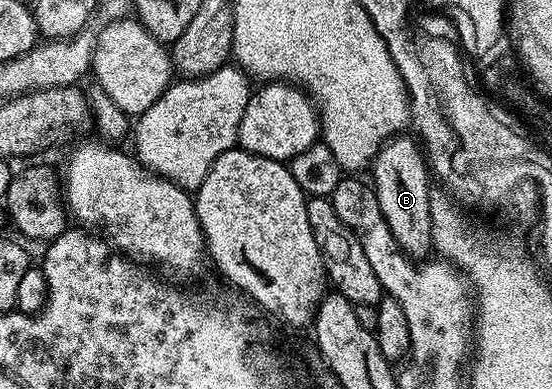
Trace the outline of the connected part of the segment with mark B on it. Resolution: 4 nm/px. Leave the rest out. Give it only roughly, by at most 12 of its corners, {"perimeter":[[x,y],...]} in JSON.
{"perimeter":[[410,135],[370,165],[397,246],[432,255],[429,164]]}

